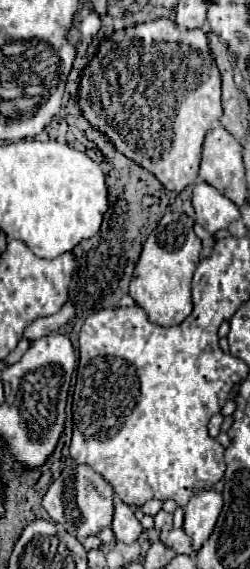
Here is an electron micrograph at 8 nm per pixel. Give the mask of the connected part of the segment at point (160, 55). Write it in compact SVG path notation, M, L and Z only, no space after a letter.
M169 18L115 30L99 42L93 58L81 70L77 102L83 118L137 166L151 172L167 190L181 192L199 178L201 144L213 122L221 118L221 78L209 56L203 30L179 28Z

